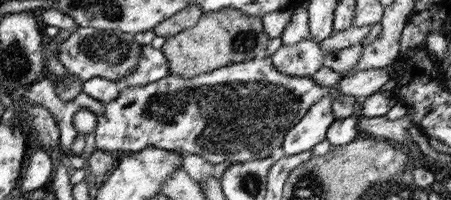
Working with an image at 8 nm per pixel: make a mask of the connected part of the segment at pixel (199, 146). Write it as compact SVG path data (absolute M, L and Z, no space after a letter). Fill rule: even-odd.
M270 57L232 63L196 77L168 75L148 85L121 87L120 95L114 101L103 103L104 109L96 116L96 128L93 131L95 147L105 152L121 151L127 154L146 146L156 146L193 153L210 163L228 161L232 164L264 159L270 157L274 149L282 147L289 130L305 117L318 100L324 100L324 96L333 101L344 95L339 92L338 84L319 85L312 77L296 77L276 71Z

